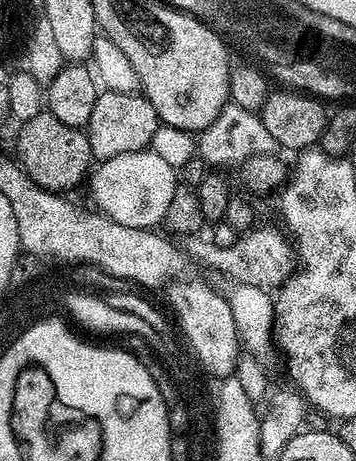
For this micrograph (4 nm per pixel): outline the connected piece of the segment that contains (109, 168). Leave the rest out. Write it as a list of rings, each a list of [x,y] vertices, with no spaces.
[[[153,149],[105,159],[93,170],[88,181],[95,203],[93,206],[125,228],[155,228],[165,220],[175,195],[178,178],[174,171],[175,166]]]

